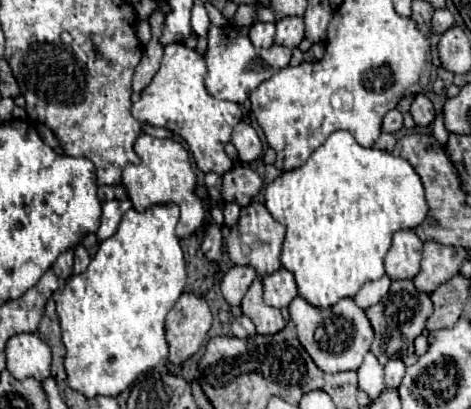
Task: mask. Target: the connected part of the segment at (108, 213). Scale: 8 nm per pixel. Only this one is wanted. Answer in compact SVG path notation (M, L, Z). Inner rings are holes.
M111 200L103 204L103 216L101 216L101 226L97 230L97 240L103 242L111 238L123 218L123 214L131 208L129 200Z

